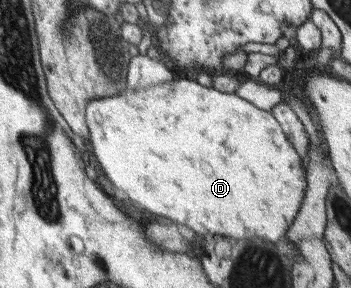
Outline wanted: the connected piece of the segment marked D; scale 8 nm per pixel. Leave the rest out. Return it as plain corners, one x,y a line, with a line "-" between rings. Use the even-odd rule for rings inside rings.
179,79
157,83
146,89
130,89
121,93
89,99
85,105
85,121
89,127
89,139
93,147
93,155
97,157
106,177
112,182
119,193
124,193
126,199
138,203
138,207
152,211
156,215
168,217
177,224
184,224
198,234
224,235
236,240
248,240
249,237
262,237
275,245
287,234
289,227
298,215
300,206
307,192
307,165
303,166
301,155
293,143
285,136
278,120
270,111
258,109
253,103
227,92
219,92
215,88
203,86
195,80

